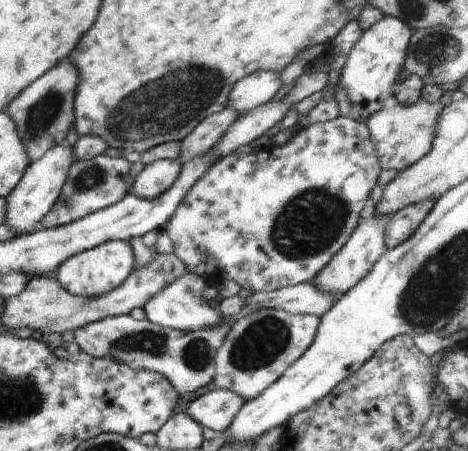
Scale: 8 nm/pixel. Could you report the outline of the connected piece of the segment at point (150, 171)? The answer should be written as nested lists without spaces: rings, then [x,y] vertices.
[[[156,160],[136,176],[131,191],[138,198],[154,200],[174,184],[180,170],[181,165],[177,160]]]

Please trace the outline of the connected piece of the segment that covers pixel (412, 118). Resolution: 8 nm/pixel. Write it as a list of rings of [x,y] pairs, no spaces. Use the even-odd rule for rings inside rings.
[[[392,95],[386,100],[382,110],[372,114],[365,122],[368,126],[372,142],[376,146],[376,156],[380,167],[386,170],[401,172],[428,154],[436,136],[440,114],[444,105],[438,102],[425,102],[420,100],[415,104],[400,104]]]

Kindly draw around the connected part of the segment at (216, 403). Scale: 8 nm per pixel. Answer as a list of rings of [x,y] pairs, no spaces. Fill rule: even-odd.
[[[215,388],[190,402],[187,412],[200,426],[224,433],[245,402],[236,392]]]

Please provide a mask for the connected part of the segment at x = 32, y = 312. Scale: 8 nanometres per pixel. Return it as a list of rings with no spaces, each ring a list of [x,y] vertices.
[[[172,252],[171,254],[157,253],[154,260],[150,260],[146,266],[135,266],[121,286],[100,296],[74,296],[68,294],[68,290],[64,290],[58,280],[52,277],[46,275],[32,277],[23,292],[4,299],[2,330],[30,328],[41,334],[70,332],[70,330],[74,332],[90,322],[117,315],[129,315],[134,308],[144,308],[154,294],[158,294],[160,290],[170,285],[170,282],[178,280],[186,273],[188,270],[184,262]]]

